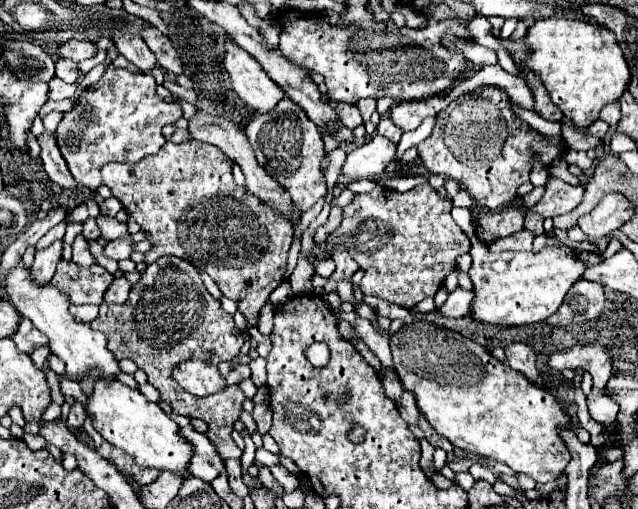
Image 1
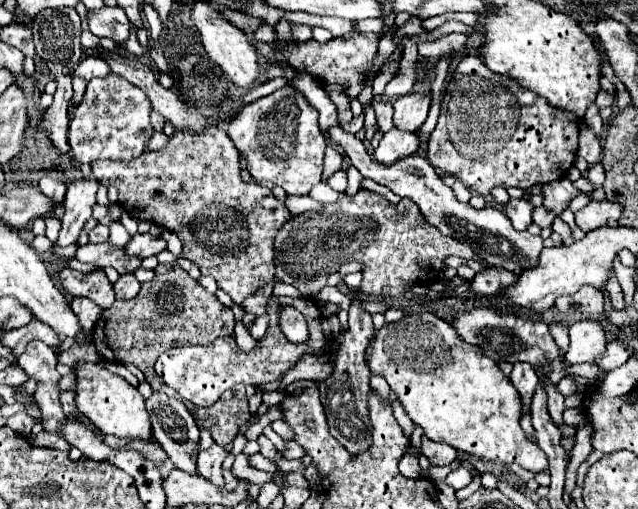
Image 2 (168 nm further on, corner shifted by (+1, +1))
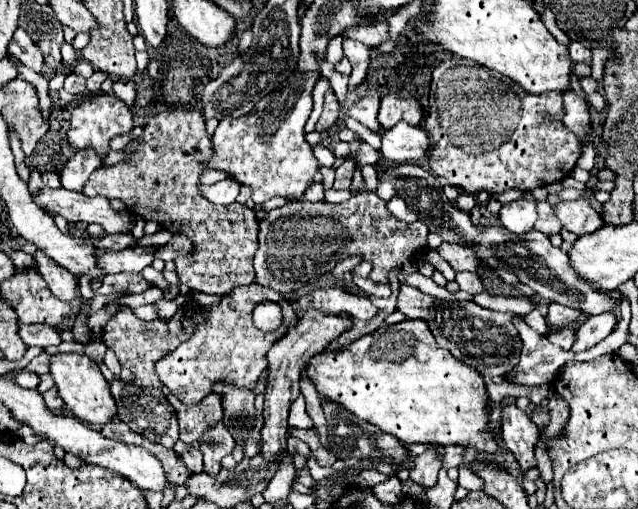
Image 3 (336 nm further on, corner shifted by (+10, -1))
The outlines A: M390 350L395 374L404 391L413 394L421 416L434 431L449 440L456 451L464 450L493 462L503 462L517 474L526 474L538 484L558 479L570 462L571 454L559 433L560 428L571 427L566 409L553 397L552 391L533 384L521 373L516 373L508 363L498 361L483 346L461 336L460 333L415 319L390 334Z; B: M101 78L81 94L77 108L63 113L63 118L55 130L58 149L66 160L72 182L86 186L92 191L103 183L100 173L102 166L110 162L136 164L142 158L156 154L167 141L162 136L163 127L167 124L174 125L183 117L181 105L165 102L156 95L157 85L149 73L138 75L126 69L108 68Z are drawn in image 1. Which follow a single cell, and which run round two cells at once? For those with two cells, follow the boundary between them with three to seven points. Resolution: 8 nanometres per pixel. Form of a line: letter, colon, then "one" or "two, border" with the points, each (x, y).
A: one
B: one

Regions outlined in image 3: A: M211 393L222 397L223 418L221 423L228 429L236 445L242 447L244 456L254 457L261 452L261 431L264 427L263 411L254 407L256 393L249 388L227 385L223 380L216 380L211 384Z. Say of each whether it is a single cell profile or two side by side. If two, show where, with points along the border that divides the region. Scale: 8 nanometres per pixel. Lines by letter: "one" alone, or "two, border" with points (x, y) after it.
A: one

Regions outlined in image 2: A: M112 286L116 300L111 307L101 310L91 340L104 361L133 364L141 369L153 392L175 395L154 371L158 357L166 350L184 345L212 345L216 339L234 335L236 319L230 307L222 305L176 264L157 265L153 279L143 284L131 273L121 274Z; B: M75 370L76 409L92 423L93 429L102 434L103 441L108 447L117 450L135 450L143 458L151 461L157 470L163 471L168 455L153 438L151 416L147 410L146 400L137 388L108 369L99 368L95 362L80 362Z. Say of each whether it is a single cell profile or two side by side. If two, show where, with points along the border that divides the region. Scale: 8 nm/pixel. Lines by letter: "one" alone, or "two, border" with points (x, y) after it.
A: two, border (142, 284), (131, 298), (116, 300)
B: two, border (102, 436), (108, 433), (121, 439), (153, 440)

